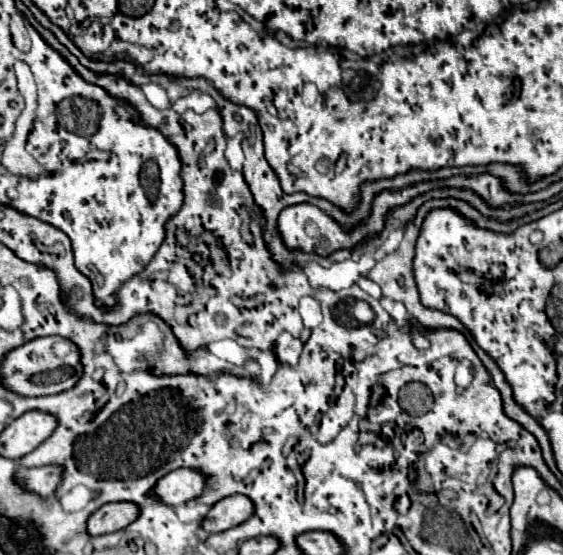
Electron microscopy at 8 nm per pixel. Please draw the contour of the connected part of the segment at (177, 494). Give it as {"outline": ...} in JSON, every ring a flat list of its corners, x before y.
{"outline":[[178,468,166,474,158,482,158,488,154,488,154,494,162,498,164,504,178,506,198,498,204,492,204,482,206,482,206,474,202,474,200,470]]}

